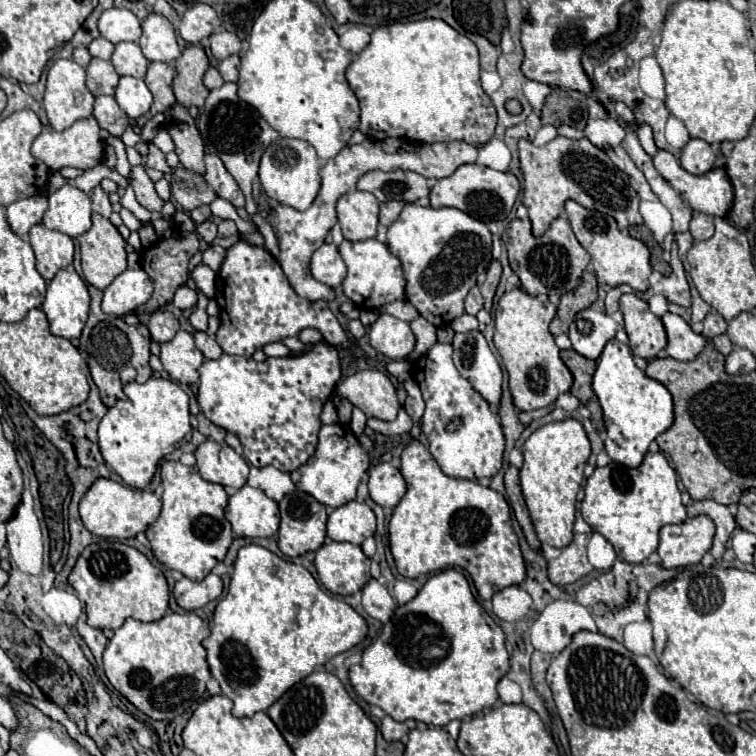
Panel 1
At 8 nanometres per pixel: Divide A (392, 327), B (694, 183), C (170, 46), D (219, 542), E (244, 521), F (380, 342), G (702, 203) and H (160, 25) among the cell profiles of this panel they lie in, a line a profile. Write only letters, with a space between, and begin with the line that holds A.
A F
B G
C H
D
E

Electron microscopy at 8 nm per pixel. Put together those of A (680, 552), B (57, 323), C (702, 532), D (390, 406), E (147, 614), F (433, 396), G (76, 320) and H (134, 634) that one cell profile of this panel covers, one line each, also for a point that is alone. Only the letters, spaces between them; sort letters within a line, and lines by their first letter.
A C
B G
D
E
F
H

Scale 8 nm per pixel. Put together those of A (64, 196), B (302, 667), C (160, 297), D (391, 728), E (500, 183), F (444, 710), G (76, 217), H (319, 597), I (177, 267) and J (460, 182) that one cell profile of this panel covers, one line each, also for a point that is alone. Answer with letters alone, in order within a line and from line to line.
A G
B H
C I
D
E J
F

